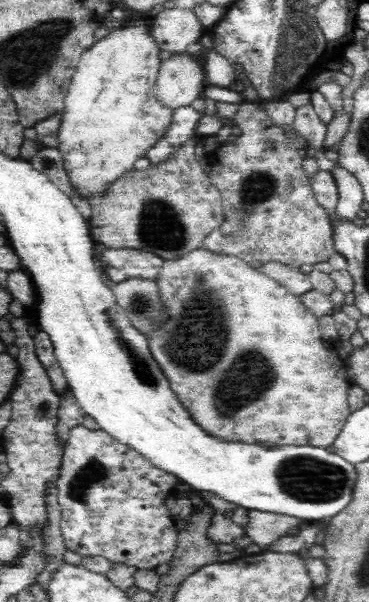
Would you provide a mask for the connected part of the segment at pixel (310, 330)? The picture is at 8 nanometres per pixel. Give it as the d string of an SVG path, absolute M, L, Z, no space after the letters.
M204 247L193 249L174 259L163 261L157 275L164 298L171 303L172 319L158 333L152 335L150 350L162 370L172 383L172 388L184 401L195 419L213 435L223 439L244 441L244 443L312 443L316 447L332 446L341 428L344 427L346 416L350 413L346 402L346 391L352 385L349 380L345 361L339 357L333 339L326 339L321 334L318 318L300 301L299 296L292 295L285 287L276 283L266 275L258 275L248 264L231 255L217 254Z

